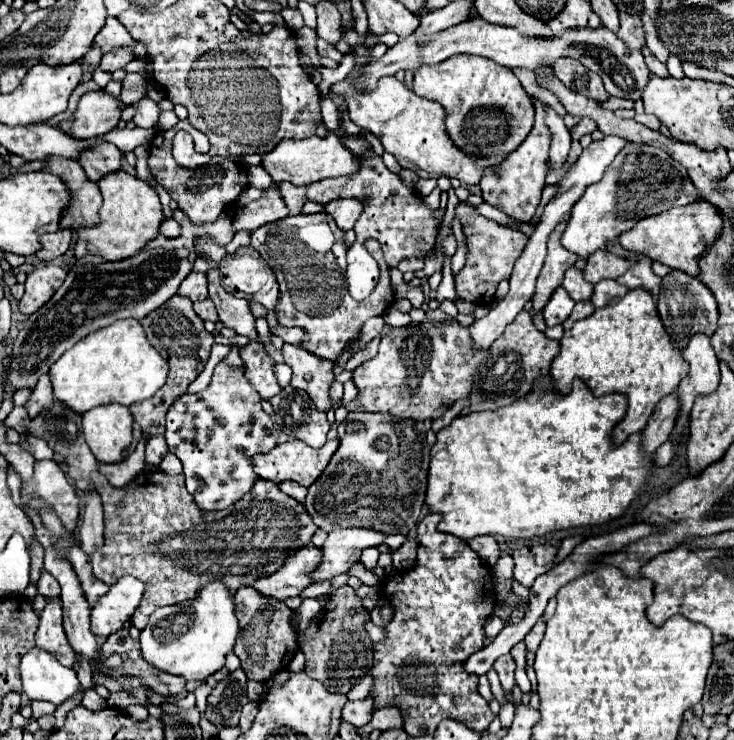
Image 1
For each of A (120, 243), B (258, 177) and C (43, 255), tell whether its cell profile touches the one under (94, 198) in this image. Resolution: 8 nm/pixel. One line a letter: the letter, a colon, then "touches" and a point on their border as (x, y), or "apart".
A: touches (98, 210)
B: apart
C: touches (67, 228)

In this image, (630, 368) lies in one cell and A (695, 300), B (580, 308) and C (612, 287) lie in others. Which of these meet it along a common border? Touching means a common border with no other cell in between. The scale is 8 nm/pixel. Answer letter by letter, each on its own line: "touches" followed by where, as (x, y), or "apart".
A: touches (665, 329)
B: touches (580, 320)
C: touches (614, 302)

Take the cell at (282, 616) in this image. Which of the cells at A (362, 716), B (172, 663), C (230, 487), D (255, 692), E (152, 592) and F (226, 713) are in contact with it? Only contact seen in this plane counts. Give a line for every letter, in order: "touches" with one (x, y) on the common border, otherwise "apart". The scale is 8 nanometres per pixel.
A: apart
B: touches (237, 622)
C: apart
D: touches (256, 680)
E: touches (241, 587)
F: touches (244, 672)

